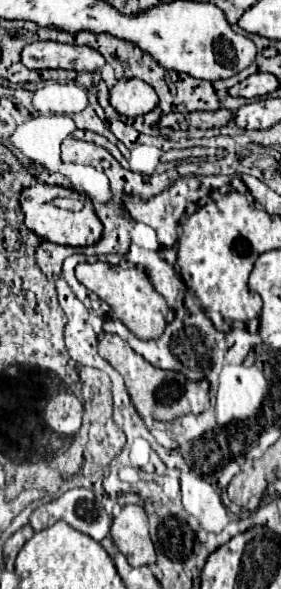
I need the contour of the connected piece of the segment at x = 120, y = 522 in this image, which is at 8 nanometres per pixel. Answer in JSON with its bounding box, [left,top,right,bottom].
[110,506,156,566]

